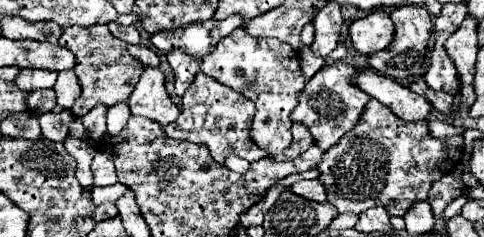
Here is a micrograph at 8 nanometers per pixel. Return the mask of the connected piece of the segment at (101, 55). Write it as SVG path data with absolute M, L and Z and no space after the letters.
M73 25L69 29L63 29L59 45L73 51L73 55L77 57L75 73L79 77L83 93L75 101L75 105L71 109L71 113L75 117L87 115L95 105L111 107L115 103L127 101L129 95L133 93L143 69L145 69L143 63L137 63L137 59L133 59L127 53L125 41L111 35L107 25L93 25L93 27L77 27L77 25Z

